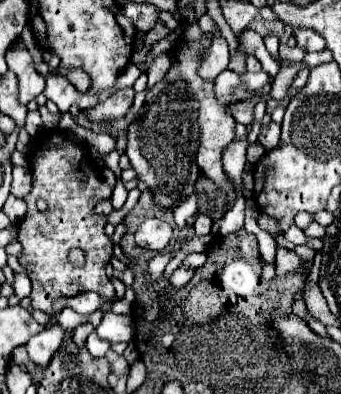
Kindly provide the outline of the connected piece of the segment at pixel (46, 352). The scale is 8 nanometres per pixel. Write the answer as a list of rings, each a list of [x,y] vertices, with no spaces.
[[[51,326],[51,328],[45,328],[43,332],[39,332],[37,336],[33,336],[29,340],[29,344],[25,344],[27,352],[29,352],[29,358],[35,364],[47,366],[51,362],[53,354],[59,350],[57,346],[61,346],[63,334],[65,334],[65,330],[61,326]]]

